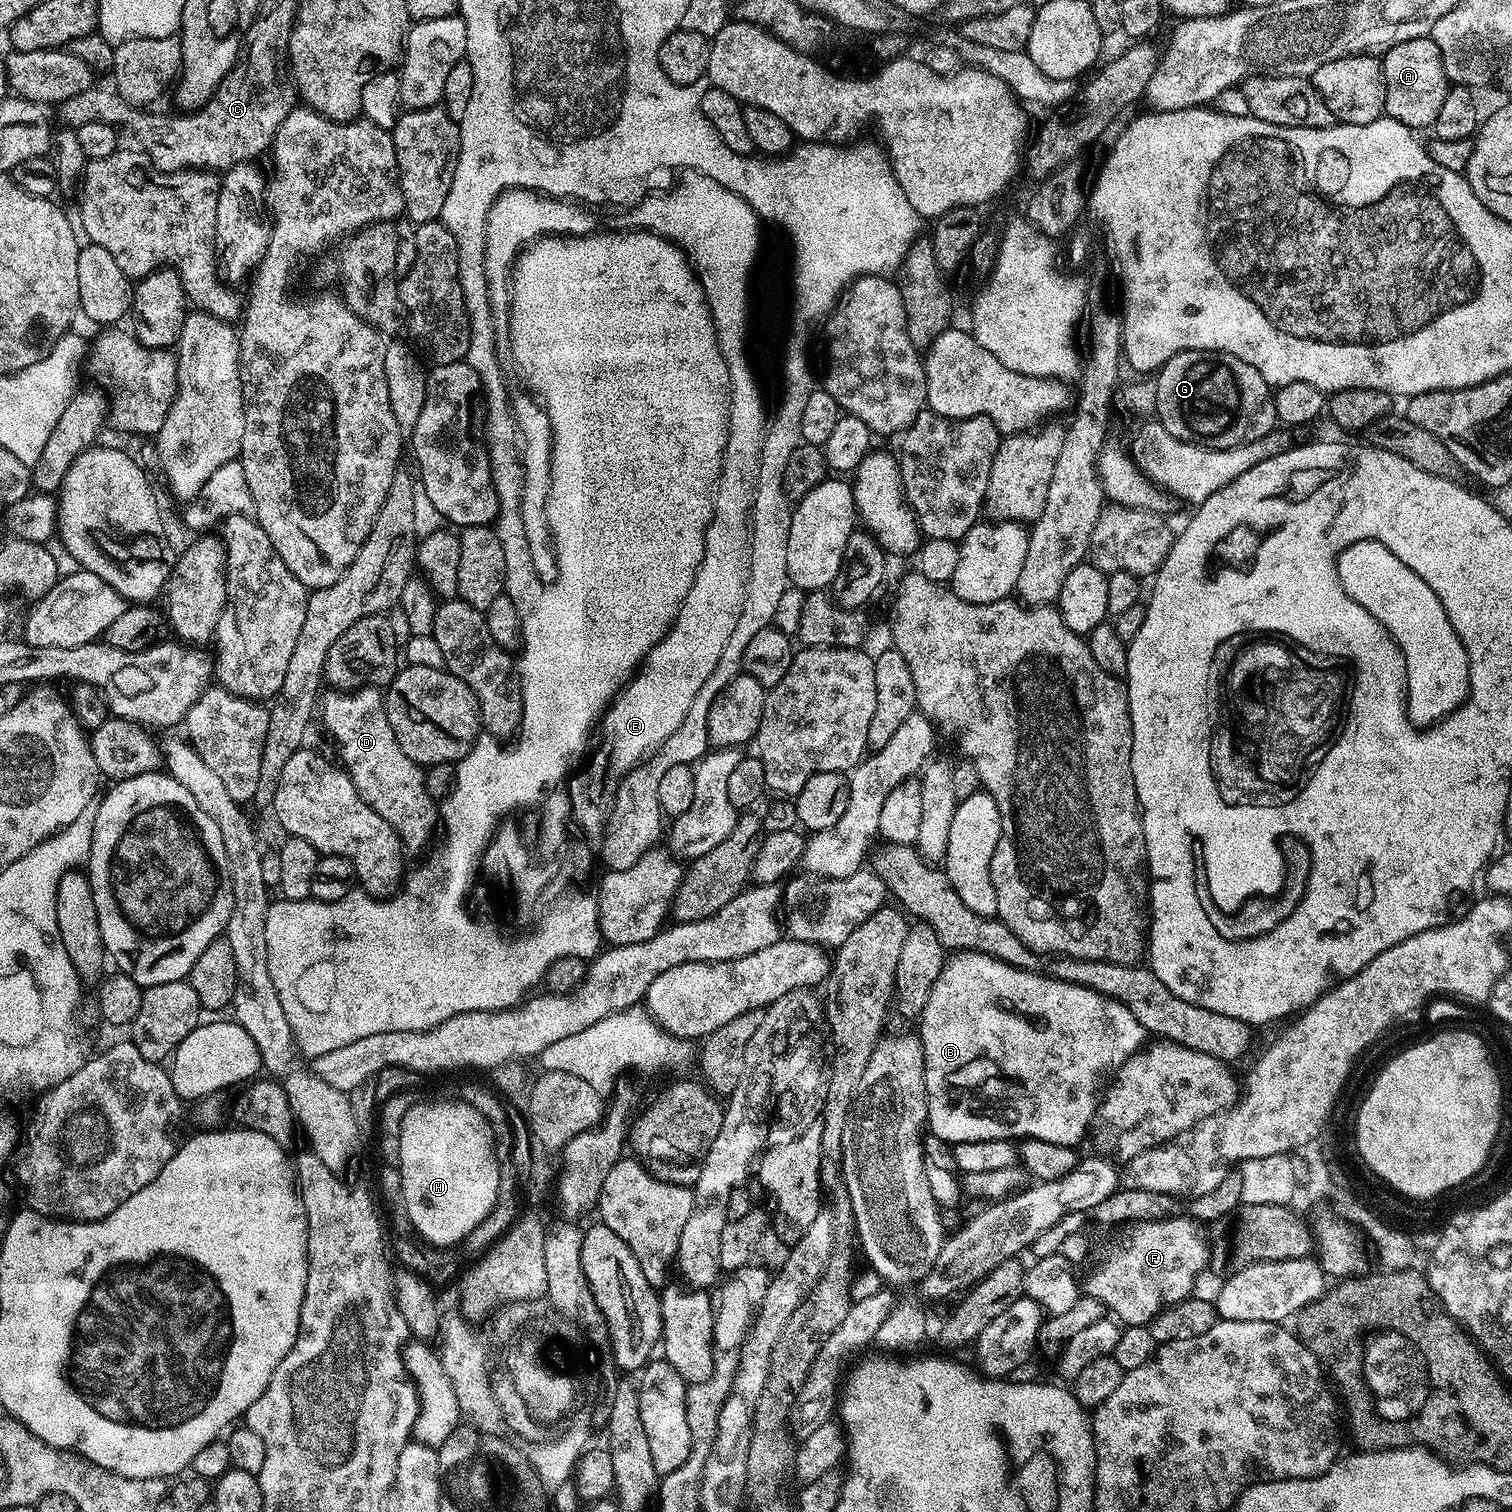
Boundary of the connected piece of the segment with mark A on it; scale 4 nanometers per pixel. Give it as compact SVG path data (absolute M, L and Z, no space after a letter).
M1431 36L1410 38L1410 42L1398 42L1398 46L1384 53L1382 63L1386 82L1384 115L1413 130L1431 129L1450 87L1448 75L1442 66L1442 54Z

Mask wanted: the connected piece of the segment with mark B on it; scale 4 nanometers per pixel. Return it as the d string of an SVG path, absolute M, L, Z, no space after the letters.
M957 951L955 954L949 955L944 961L944 969L938 974L938 980L932 984L930 990L930 998L928 999L928 1006L923 1013L920 1028L918 1027L918 1035L920 1041L923 1042L924 1052L924 1077L926 1078L926 1094L928 1104L928 1123L927 1127L930 1129L931 1135L937 1136L940 1140L945 1141L951 1145L961 1144L962 1142L982 1142L983 1140L1011 1140L1013 1142L1023 1142L1029 1140L1041 1140L1042 1142L1058 1142L1067 1148L1079 1145L1079 1140L1089 1135L1092 1126L1092 1116L1096 1113L1096 1106L1098 1103L1098 1093L1101 1091L1102 1083L1100 1079L1103 1078L1104 1072L1111 1073L1113 1070L1122 1067L1131 1056L1145 1043L1146 1033L1144 1027L1138 1022L1138 1018L1134 1018L1134 1014L1130 1014L1130 1010L1126 1010L1126 1006L1122 1006L1122 1002L1111 1000L1108 996L1095 992L1094 990L1082 986L1081 984L1071 984L1065 980L1056 979L1055 975L1048 974L1048 976L1039 976L1036 970L1029 970L1027 968L1015 968L1006 962L996 960L992 956L987 956L981 952L962 952Z

